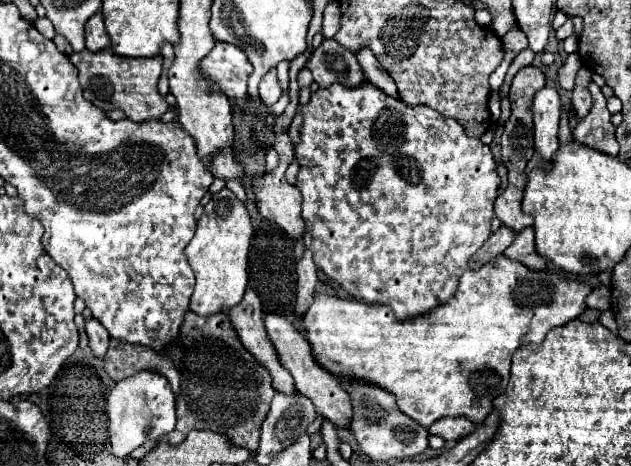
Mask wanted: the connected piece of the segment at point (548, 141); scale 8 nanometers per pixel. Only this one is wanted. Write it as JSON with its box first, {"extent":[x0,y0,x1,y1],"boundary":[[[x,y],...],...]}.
{"extent":[532,87,562,161],"boundary":[[[544,87],[534,95],[532,119],[534,119],[534,145],[536,151],[550,161],[558,149],[558,121],[562,103],[552,87]]]}

